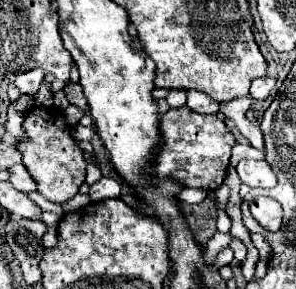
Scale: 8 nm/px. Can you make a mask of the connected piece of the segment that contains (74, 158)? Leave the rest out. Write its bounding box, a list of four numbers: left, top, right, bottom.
[17,110,85,202]

